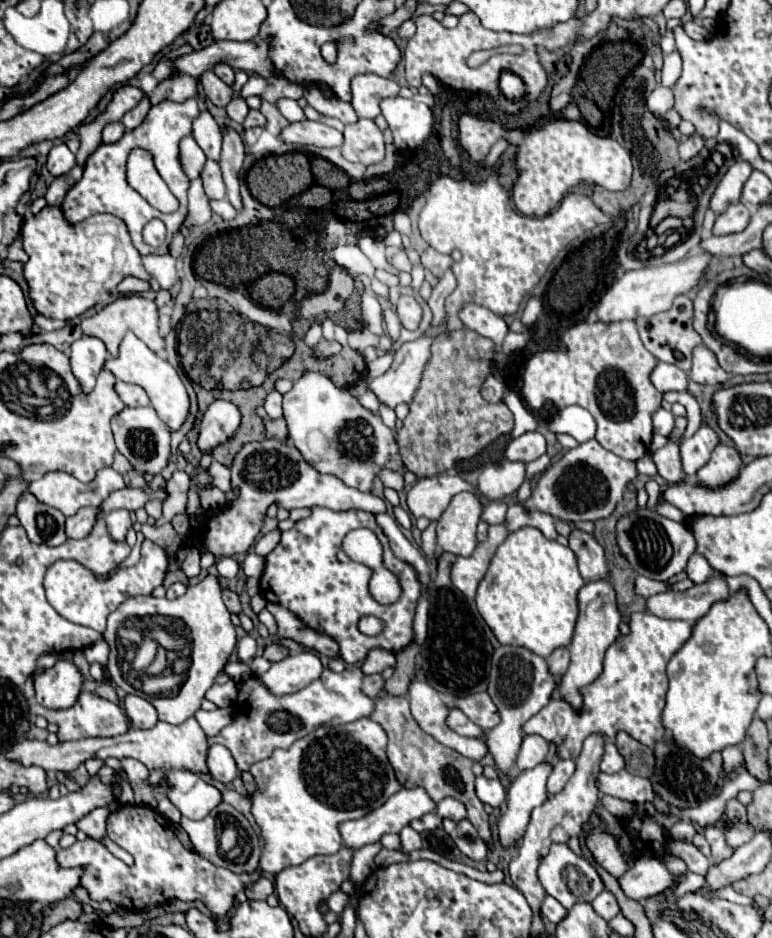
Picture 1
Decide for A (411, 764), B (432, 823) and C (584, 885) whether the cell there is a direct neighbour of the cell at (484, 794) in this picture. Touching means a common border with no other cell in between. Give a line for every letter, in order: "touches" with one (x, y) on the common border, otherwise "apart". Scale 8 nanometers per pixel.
A: touches (475, 792)
B: apart
C: apart

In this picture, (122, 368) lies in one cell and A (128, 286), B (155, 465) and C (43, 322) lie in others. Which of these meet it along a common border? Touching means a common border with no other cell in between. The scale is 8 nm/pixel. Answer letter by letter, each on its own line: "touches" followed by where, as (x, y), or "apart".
A: apart
B: touches (161, 418)
C: apart

